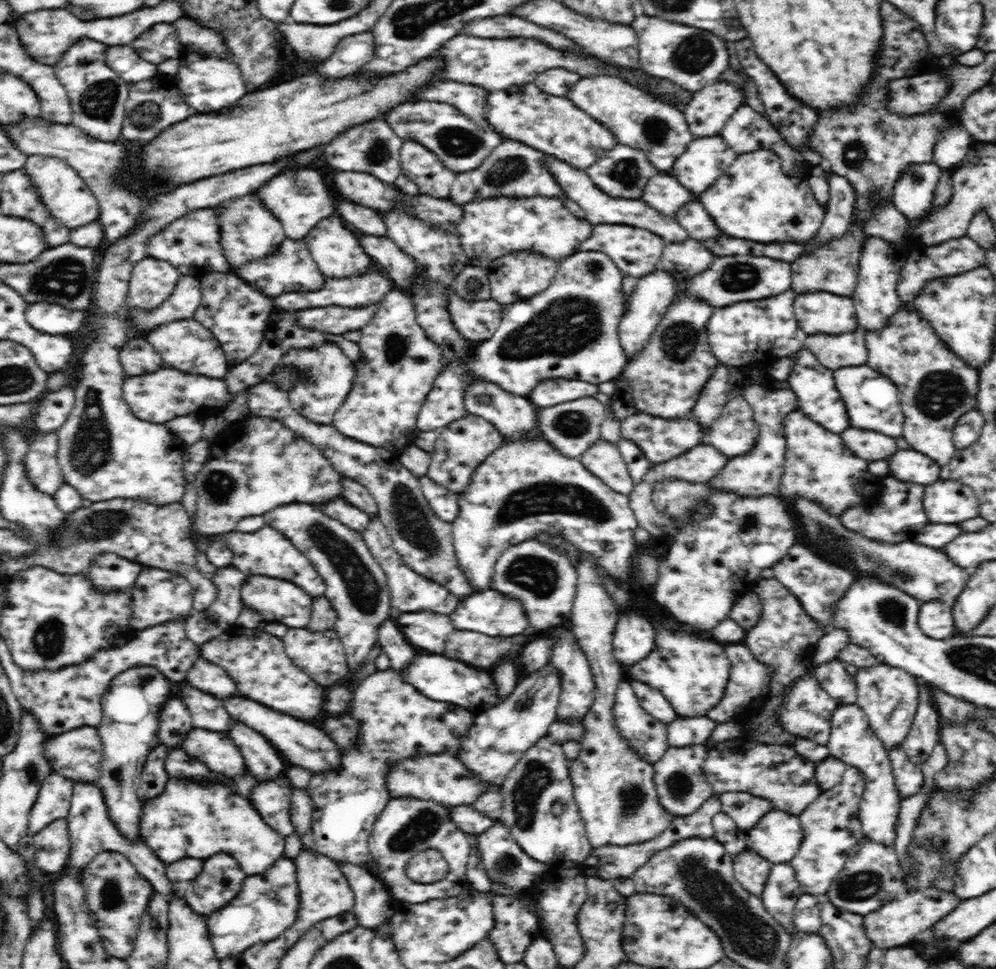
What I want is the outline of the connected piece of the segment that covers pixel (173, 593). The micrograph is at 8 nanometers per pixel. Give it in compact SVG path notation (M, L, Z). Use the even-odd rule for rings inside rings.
M143 568L140 576L130 588L132 599L132 613L129 624L136 632L166 624L178 618L186 618L193 609L193 588L192 585L177 572L164 571L158 568Z

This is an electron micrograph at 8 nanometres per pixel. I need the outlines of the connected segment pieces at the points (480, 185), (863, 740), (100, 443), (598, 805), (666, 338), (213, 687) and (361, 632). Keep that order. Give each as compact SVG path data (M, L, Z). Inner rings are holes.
M502 142L494 152L491 152L478 168L473 171L455 173L449 198L454 204L462 205L474 200L484 200L492 196L509 196L510 198L530 198L530 196L546 196L558 198L574 216L584 219L586 213L576 204L557 183L553 173L545 162L546 154L524 143Z
M840 704L834 709L831 718L831 732L826 748L829 755L841 760L849 767L862 772L865 790L859 808L864 838L878 844L894 847L896 841L896 820L900 810L901 795L894 779L889 751L869 727L868 717L857 704Z
M130 303L122 308L122 313L110 315L96 315L92 322L92 332L98 333L98 338L86 346L86 352L82 356L82 378L74 388L75 403L68 415L68 420L57 431L59 446L57 461L64 482L73 486L90 503L97 503L112 499L145 500L150 504L170 504L186 500L187 496L187 447L180 438L170 432L165 424L154 424L138 419L126 404L122 394L122 383L128 377L122 363L120 363L120 351L126 343L136 338L138 334L132 333L128 317L124 312L130 310Z
M580 551L576 596L573 600L571 620L569 626L573 635L578 640L583 653L588 656L588 662L593 674L596 692L595 699L590 710L583 716L585 733L581 738L581 751L576 758L570 761L570 779L574 785L574 801L578 805L582 820L586 828L586 835L591 848L602 846L624 846L644 843L663 834L669 827L674 816L659 804L656 784L654 783L653 765L642 759L626 739L622 738L618 727L614 726L612 708L615 703L616 686L622 682L625 666L621 665L613 655L613 634L618 622L621 610L615 602L604 592L601 578L606 575L605 570L596 563L596 559L587 552Z
M678 294L668 307L662 322L646 341L646 348L624 366L624 378L632 390L629 398L634 400L634 406L639 412L666 420L693 417L693 408L701 395L701 390L719 365L716 356L711 352L707 333L707 323L713 316L714 309L704 300L689 294Z
M200 656L186 673L187 684L202 692L208 692L218 698L226 698L238 692L236 683L230 680L230 675L221 666L206 662Z
M286 504L277 506L263 514L266 524L288 534L296 548L306 552L312 566L326 582L325 597L336 611L333 630L343 644L348 666L352 670L364 662L368 652L376 646L380 626L390 614L390 589L387 576L374 561L374 557L364 542L361 532L348 528L339 520L326 515L312 504Z

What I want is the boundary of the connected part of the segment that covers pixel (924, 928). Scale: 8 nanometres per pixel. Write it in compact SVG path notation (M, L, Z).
M933 886L920 891L905 891L877 911L863 915L863 929L874 947L891 949L909 946L913 940L926 935L936 922L955 910L961 902L954 891L944 892Z

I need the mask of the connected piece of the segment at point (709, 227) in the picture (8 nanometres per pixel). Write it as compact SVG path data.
M690 202L682 206L676 220L682 224L682 228L688 230L690 238L694 240L702 242L702 240L714 240L722 236L722 232L718 232L718 226L714 224L714 220L710 218L710 214L704 210L700 202Z

